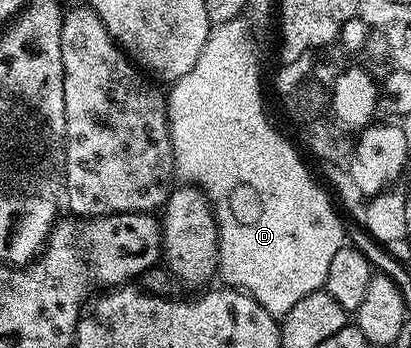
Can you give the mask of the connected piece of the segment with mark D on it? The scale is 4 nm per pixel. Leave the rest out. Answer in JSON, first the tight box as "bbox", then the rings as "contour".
{"bbox":[166,17,347,317],"contour":[[[239,17],[232,21],[215,23],[211,26],[208,41],[204,41],[204,49],[200,49],[200,57],[196,57],[196,65],[184,73],[169,88],[166,95],[166,119],[170,122],[170,144],[174,150],[174,169],[177,178],[186,185],[197,185],[206,192],[206,198],[214,209],[214,218],[218,220],[218,269],[217,274],[227,288],[245,291],[246,294],[259,303],[262,308],[275,317],[281,317],[300,301],[300,297],[308,297],[308,293],[321,291],[325,288],[328,277],[328,264],[340,249],[347,242],[347,228],[342,225],[342,219],[334,212],[326,191],[310,176],[304,160],[298,156],[298,151],[270,124],[266,116],[266,107],[262,104],[262,79],[258,76],[258,55],[254,52],[254,43],[250,40],[251,24],[245,18]]]}

